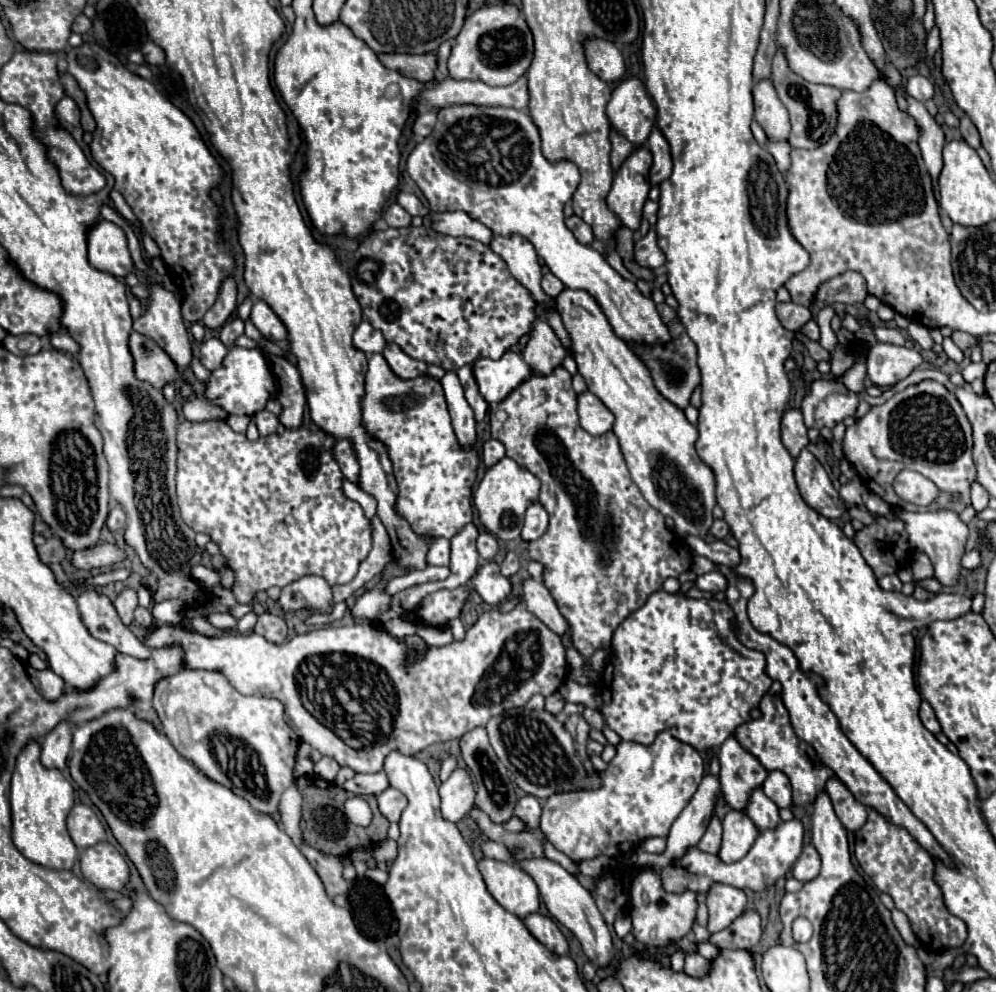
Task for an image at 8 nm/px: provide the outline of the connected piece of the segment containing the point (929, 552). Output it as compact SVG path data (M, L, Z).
M897 511L897 517L905 521L909 533L909 545L913 551L921 551L931 559L933 577L941 583L941 587L955 587L961 575L961 557L965 553L967 541L967 525L961 523L959 515L953 511L933 511L933 513L909 513Z

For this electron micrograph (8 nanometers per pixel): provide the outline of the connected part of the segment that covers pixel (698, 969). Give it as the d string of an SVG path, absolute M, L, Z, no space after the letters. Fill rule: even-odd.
M687 953L685 957L685 969L687 975L705 975L705 971L709 971L709 961L705 957L701 957L699 953Z

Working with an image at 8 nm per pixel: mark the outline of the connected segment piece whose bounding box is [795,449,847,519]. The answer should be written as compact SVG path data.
M803 449L795 459L795 481L805 503L823 517L837 519L847 509L839 493L833 489L827 471L807 449Z

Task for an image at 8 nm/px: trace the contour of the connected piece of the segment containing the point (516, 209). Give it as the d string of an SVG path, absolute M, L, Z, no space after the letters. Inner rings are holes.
M453 105L437 109L437 123L433 133L415 145L407 157L407 171L411 179L419 185L427 197L431 211L465 211L471 219L483 223L497 235L517 233L533 243L537 255L545 261L555 277L559 277L565 287L587 291L603 309L613 333L627 343L649 343L659 345L661 341L671 341L669 327L655 309L655 303L645 297L633 281L623 279L605 257L589 245L577 243L573 233L565 227L563 207L571 201L579 185L579 169L571 161L549 163L541 153L541 139L535 123L525 111L509 107L475 107L475 105Z

